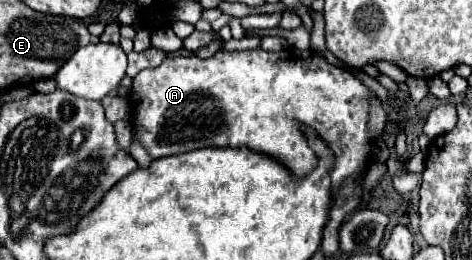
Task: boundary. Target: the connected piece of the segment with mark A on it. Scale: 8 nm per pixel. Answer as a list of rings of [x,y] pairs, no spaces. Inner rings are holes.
[[[288,47],[280,53],[248,49],[248,51],[218,51],[210,59],[188,55],[166,57],[160,67],[144,69],[132,83],[134,103],[134,137],[150,151],[154,159],[166,155],[188,153],[204,147],[248,147],[256,153],[268,155],[288,167],[294,179],[302,179],[318,165],[318,155],[308,147],[304,127],[318,133],[334,153],[332,167],[332,197],[338,195],[340,185],[368,167],[374,159],[374,141],[368,139],[370,89],[348,69],[328,63],[314,51],[298,51]]]

